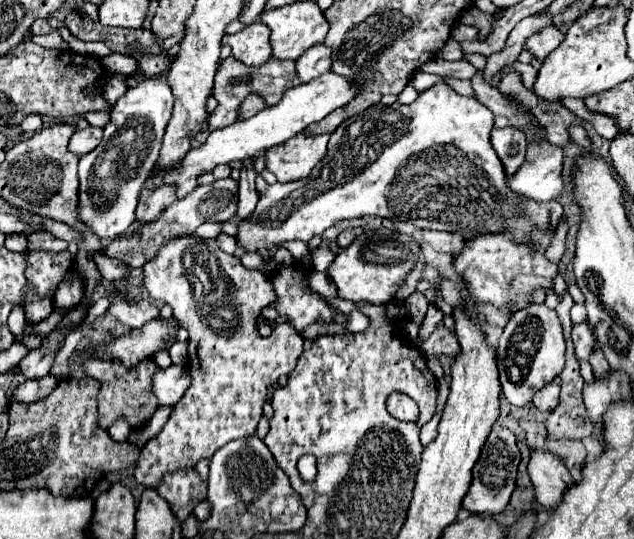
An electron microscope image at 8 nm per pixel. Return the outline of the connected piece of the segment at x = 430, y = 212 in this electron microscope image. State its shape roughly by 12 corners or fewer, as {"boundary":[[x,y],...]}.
{"boundary":[[445,83],[371,105],[305,179],[267,185],[245,251],[371,215],[555,229],[511,193],[493,113]]}

